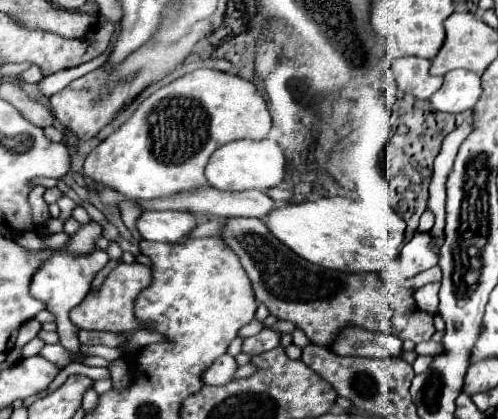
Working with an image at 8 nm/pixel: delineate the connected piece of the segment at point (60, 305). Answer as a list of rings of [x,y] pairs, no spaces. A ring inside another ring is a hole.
[[[95,249],[93,253],[85,255],[85,257],[73,257],[73,255],[67,255],[67,253],[53,253],[41,267],[39,271],[33,275],[33,281],[31,281],[31,295],[41,299],[43,303],[47,303],[47,311],[51,311],[55,315],[55,321],[57,321],[57,333],[59,333],[59,343],[67,349],[67,351],[79,351],[79,339],[77,339],[77,333],[79,333],[79,327],[71,323],[69,319],[69,311],[73,307],[77,307],[85,295],[89,293],[89,285],[95,277],[95,273],[99,269],[103,269],[107,265],[109,257],[105,251],[101,249]]]

